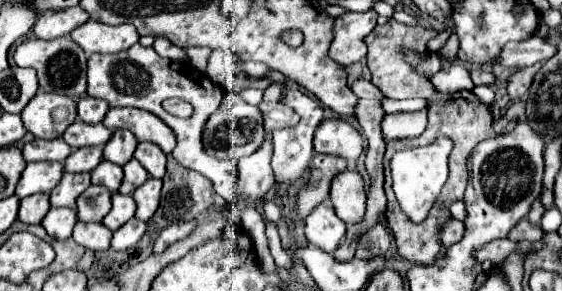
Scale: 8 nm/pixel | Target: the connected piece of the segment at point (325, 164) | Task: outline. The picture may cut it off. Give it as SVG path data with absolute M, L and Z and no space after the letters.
M315 155L311 163L311 177L307 185L297 195L297 211L307 217L311 209L329 197L329 187L333 175L347 169L347 161L333 155Z

